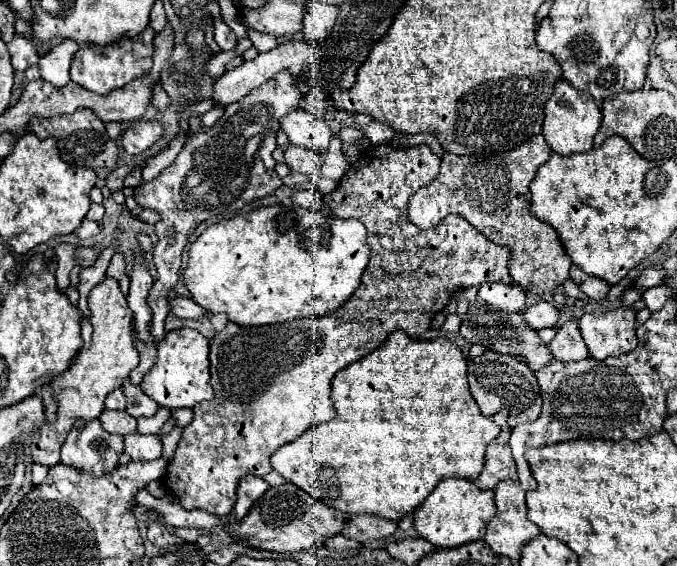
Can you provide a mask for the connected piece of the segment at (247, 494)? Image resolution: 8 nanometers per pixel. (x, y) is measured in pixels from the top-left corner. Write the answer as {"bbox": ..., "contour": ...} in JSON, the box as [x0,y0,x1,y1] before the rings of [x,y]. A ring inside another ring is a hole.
{"bbox":[235,476,269,520],"contour":[[[243,476],[239,480],[239,488],[237,488],[237,504],[235,504],[235,518],[237,520],[243,520],[251,506],[267,492],[269,484],[263,480],[263,478],[257,478],[257,476]]]}

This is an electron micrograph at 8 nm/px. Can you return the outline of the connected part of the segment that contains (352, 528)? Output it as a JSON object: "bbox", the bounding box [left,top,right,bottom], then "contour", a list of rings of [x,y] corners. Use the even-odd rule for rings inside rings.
{"bbox":[341,514,399,542],"contour":[[[363,514],[363,516],[351,516],[347,522],[347,528],[341,532],[347,538],[353,538],[357,542],[367,542],[367,540],[383,540],[391,538],[399,530],[397,522]]]}

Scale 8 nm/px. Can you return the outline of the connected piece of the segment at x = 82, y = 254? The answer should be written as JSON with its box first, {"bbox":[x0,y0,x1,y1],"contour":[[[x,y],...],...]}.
{"bbox":[77,246,97,268],"contour":[[[83,246],[83,248],[77,252],[77,264],[81,264],[83,268],[91,266],[91,264],[95,262],[95,258],[97,258],[97,252],[95,252],[93,248],[89,248],[89,246]]]}

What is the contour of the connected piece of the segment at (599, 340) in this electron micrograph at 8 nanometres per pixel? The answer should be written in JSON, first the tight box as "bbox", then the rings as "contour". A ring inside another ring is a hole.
{"bbox":[578,308,637,360],"contour":[[[631,308],[623,310],[621,316],[591,316],[578,323],[581,336],[595,360],[607,356],[619,356],[631,352],[631,344],[637,342],[635,336],[635,312]]]}

